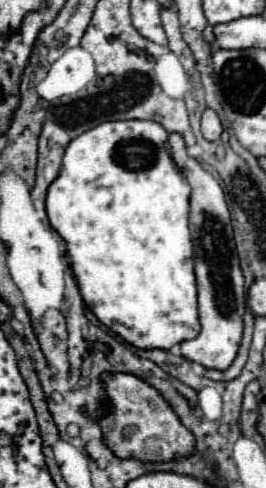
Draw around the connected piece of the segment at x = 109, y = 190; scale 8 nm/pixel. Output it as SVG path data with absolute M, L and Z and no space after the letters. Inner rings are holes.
M104 121L76 139L72 139L66 147L62 171L48 189L46 199L46 211L50 225L62 235L68 247L68 255L72 261L72 271L76 277L76 283L80 287L80 295L84 303L90 307L90 311L100 319L102 325L106 325L110 331L118 333L124 341L138 349L172 349L174 345L180 345L186 339L194 339L200 333L200 321L198 321L198 301L196 301L196 277L194 277L194 259L192 259L192 239L188 229L188 215L190 215L190 187L182 173L176 169L170 153L168 153L168 133L166 129L156 121Z

